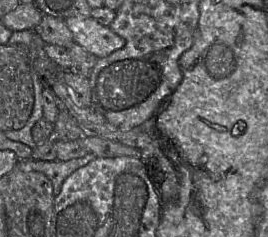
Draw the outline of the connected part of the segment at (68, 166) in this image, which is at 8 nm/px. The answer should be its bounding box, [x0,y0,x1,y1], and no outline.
[17,153,97,194]

